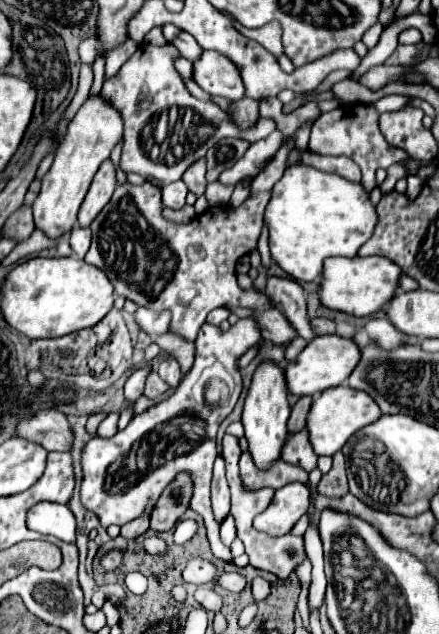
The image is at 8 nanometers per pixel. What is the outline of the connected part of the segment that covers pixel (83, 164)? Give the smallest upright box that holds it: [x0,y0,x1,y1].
[33,97,123,239]

